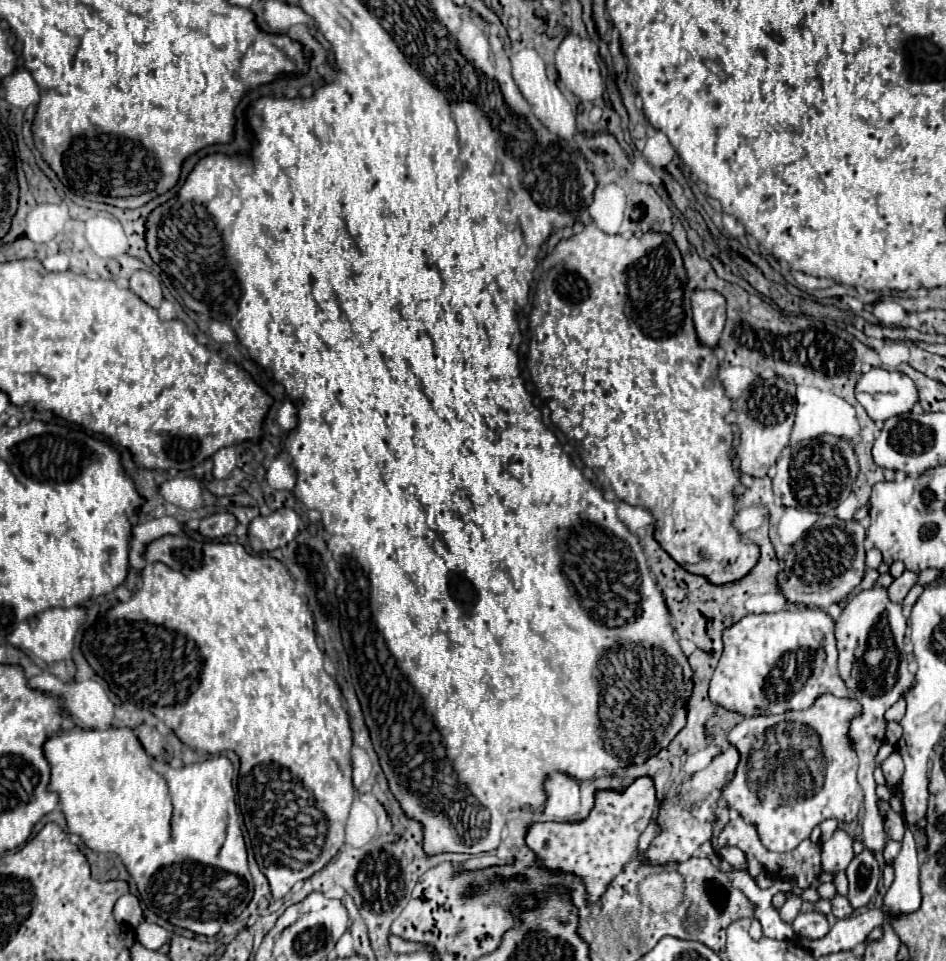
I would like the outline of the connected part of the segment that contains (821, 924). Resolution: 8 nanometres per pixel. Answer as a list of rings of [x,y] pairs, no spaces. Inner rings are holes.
[[[800,913],[794,923],[792,923],[792,929],[796,935],[800,937],[806,937],[806,939],[820,939],[828,933],[828,921],[826,921],[826,915],[824,913]]]

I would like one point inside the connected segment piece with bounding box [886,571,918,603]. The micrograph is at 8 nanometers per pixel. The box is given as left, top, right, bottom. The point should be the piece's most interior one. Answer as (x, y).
(897, 591)

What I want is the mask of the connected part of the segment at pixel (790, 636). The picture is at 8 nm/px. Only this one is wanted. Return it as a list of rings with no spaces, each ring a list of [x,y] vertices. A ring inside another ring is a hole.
[[[796,609],[796,611],[780,611],[780,613],[762,613],[762,615],[746,615],[746,617],[742,617],[738,623],[732,623],[730,627],[726,627],[726,631],[722,633],[722,639],[724,639],[724,653],[722,653],[722,657],[720,657],[720,663],[718,663],[718,667],[714,669],[714,675],[712,675],[712,681],[710,681],[710,701],[714,703],[714,705],[718,705],[718,707],[724,707],[724,709],[728,709],[728,711],[734,711],[734,713],[740,713],[740,715],[744,715],[744,717],[752,717],[752,715],[778,715],[778,713],[786,713],[786,711],[802,711],[802,709],[806,709],[806,707],[810,707],[820,695],[824,695],[824,693],[832,693],[832,695],[836,695],[836,697],[848,697],[850,693],[848,693],[848,687],[844,685],[844,681],[840,679],[840,675],[838,675],[838,669],[836,669],[836,661],[834,661],[834,669],[824,669],[826,667],[826,657],[824,657],[824,651],[822,651],[822,645],[820,645],[820,641],[816,639],[816,623],[814,623],[814,619],[812,619],[812,615],[810,615],[810,611],[800,611],[800,609]],[[782,663],[782,673],[774,673],[772,675],[772,669],[774,667],[778,667]]]

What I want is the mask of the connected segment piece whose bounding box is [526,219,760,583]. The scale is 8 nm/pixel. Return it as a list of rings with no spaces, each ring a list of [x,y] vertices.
[[[590,219],[584,223],[582,233],[560,239],[558,245],[542,259],[542,277],[534,291],[534,309],[530,313],[530,351],[528,351],[528,369],[532,381],[540,389],[540,397],[550,397],[550,419],[552,423],[568,437],[576,441],[578,455],[582,463],[592,469],[602,483],[602,487],[612,489],[620,501],[626,501],[636,507],[648,509],[656,517],[656,541],[662,545],[670,557],[682,565],[686,571],[704,575],[712,583],[728,583],[744,577],[754,563],[758,561],[758,547],[740,537],[740,533],[732,527],[732,517],[736,515],[736,501],[732,487],[738,483],[738,473],[732,467],[732,459],[728,457],[728,449],[732,447],[732,425],[724,421],[726,413],[732,409],[732,401],[724,395],[724,389],[718,381],[718,359],[710,347],[698,343],[694,325],[692,325],[692,309],[690,295],[684,295],[686,289],[686,269],[682,265],[680,251],[670,235],[648,231],[640,237],[624,239],[622,235],[608,235],[600,231]]]

